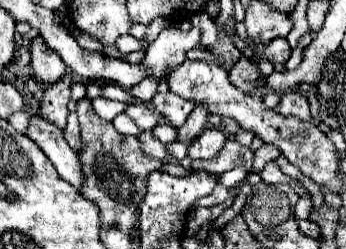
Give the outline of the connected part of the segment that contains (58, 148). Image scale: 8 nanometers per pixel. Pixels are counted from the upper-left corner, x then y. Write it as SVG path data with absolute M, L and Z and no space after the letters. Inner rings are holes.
M38 115L30 117L26 135L46 153L46 157L54 163L58 175L74 185L76 189L82 185L82 169L78 161L78 153L70 149L66 143L62 129L56 129L56 125L50 125L50 121L44 121Z

